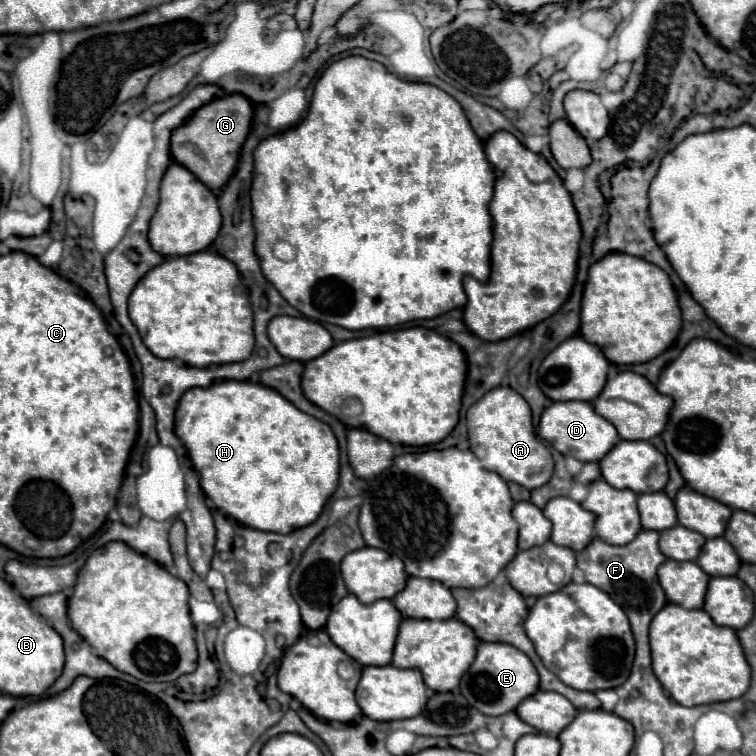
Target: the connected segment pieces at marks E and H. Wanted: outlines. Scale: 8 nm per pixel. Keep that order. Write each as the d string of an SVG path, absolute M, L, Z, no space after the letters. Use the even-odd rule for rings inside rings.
M480 642L476 660L472 662L470 670L462 676L460 692L468 700L470 706L480 710L486 716L502 716L506 712L516 710L516 706L532 696L538 690L540 676L530 662L530 658L510 644L498 642Z
M224 380L224 382L214 382L210 388L190 388L190 392L186 392L182 396L180 404L178 404L176 432L178 432L178 438L184 442L184 446L188 448L188 454L190 454L190 460L192 460L194 468L200 472L200 486L202 486L204 494L226 516L232 516L234 520L238 520L240 524L244 524L248 528L258 528L258 530L264 530L264 532L292 532L294 528L304 528L306 524L312 524L322 514L324 504L328 502L328 498L334 494L334 490L338 486L340 452L338 452L338 440L334 444L334 432L330 430L330 426L324 424L322 420L316 420L314 416L298 410L284 396L278 396L278 392L274 392L272 388L266 388L262 384L240 382L240 380Z

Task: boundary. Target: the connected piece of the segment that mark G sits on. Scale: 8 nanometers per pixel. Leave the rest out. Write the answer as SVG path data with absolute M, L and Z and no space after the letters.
M230 94L210 104L198 108L192 118L186 120L180 128L172 132L172 158L194 172L198 180L202 180L210 190L222 190L230 176L234 174L240 148L250 132L252 122L252 102L242 94Z

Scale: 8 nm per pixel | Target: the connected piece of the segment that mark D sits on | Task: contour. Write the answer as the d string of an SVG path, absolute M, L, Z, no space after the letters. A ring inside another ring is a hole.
M552 402L540 418L538 434L564 456L576 456L580 462L602 460L602 456L606 456L606 452L618 442L614 424L596 414L590 402Z

